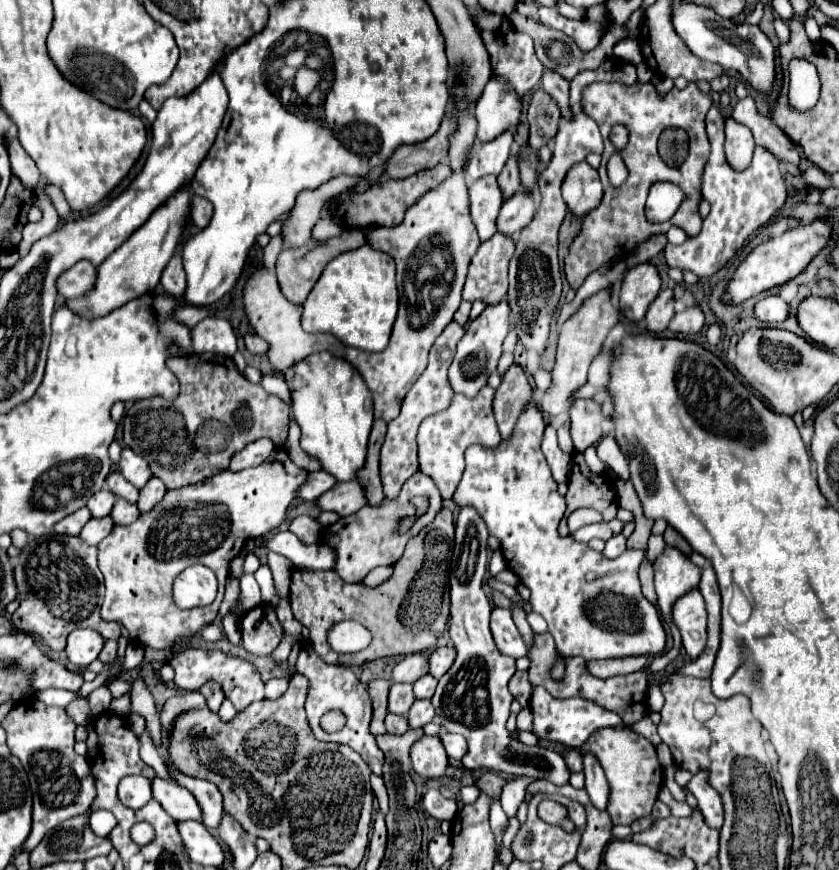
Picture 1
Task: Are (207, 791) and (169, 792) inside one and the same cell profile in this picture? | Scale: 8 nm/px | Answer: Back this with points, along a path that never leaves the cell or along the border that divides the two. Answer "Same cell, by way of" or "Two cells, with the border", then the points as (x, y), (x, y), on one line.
Two cells, with the border (174, 779), (178, 785), (185, 787), (194, 795), (202, 810), (203, 822)

